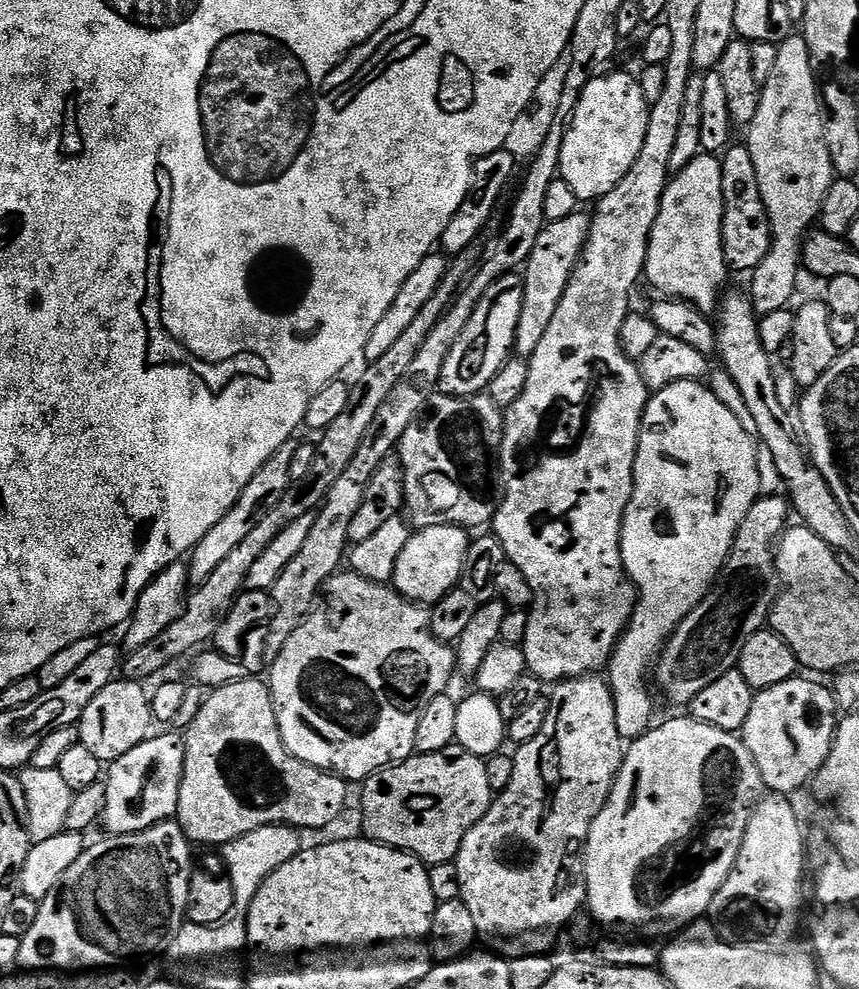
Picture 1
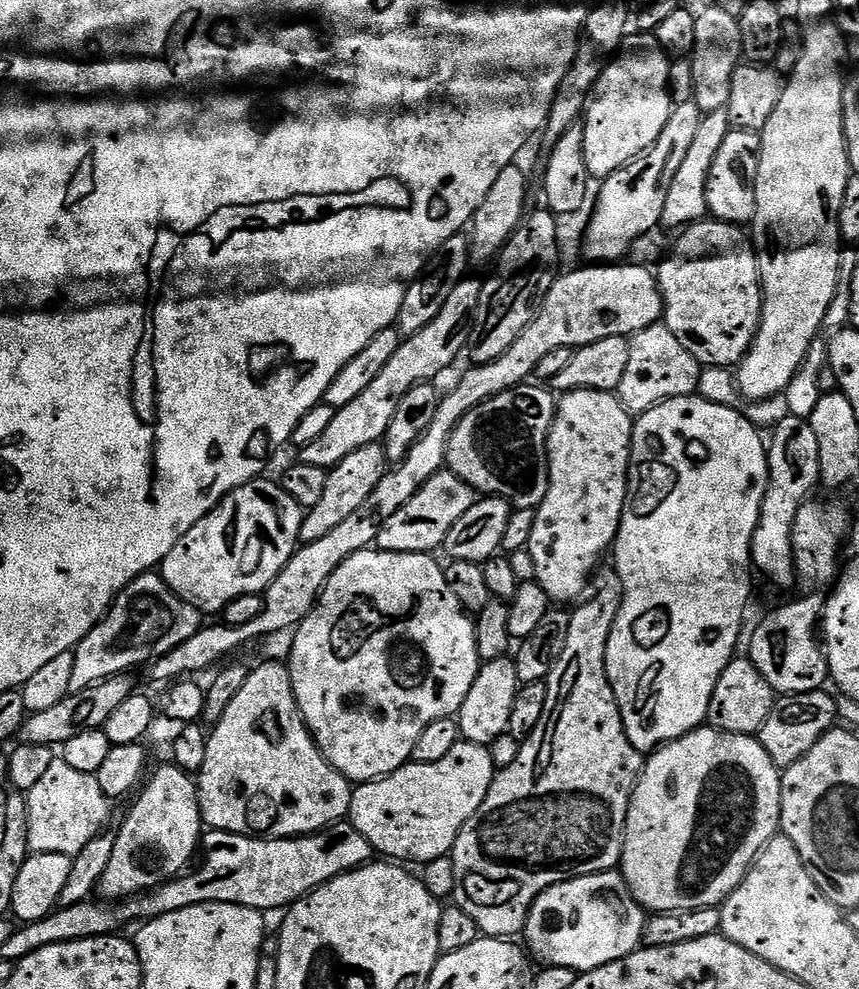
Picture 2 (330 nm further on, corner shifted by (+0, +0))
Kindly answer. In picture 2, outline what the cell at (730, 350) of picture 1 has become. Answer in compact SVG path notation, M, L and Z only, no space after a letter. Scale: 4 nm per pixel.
M711 218L687 225L677 236L680 237L672 253L660 264L658 283L664 299L662 323L701 365L731 369L743 361L752 339L760 331L762 289L753 241L743 227Z

